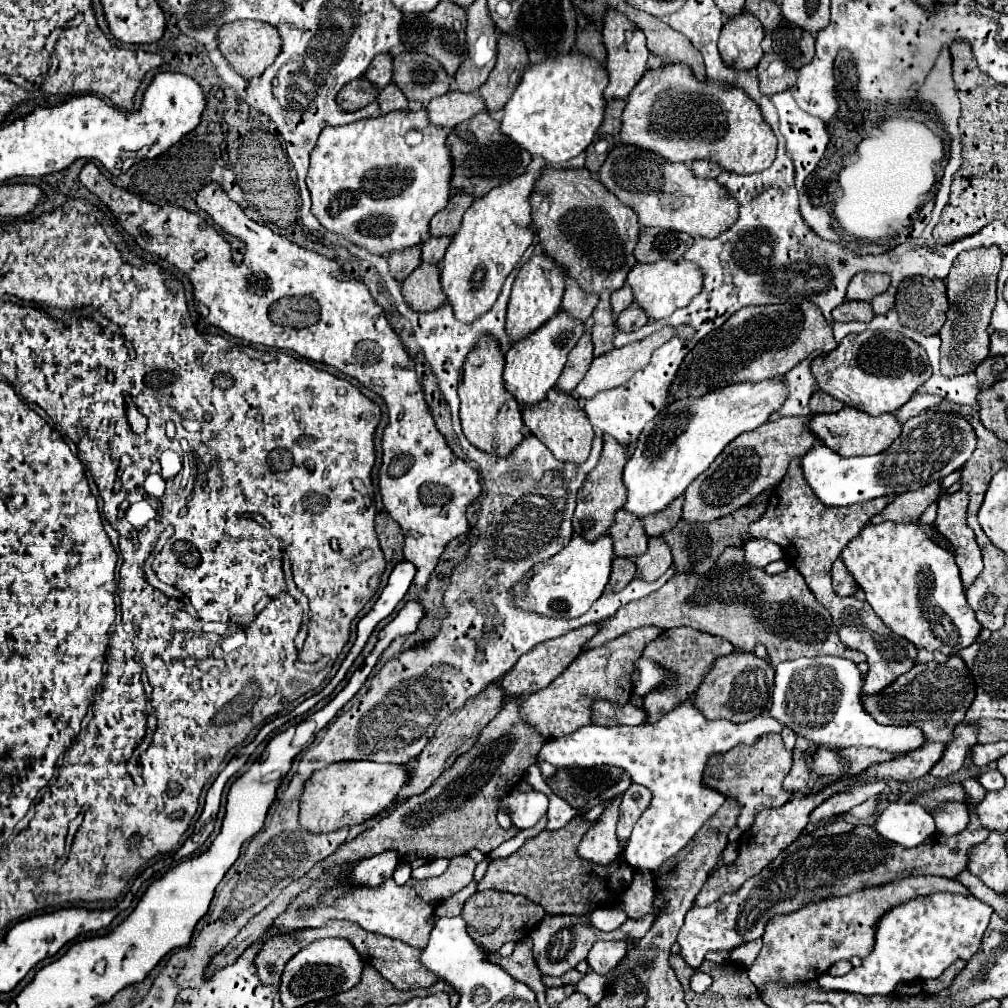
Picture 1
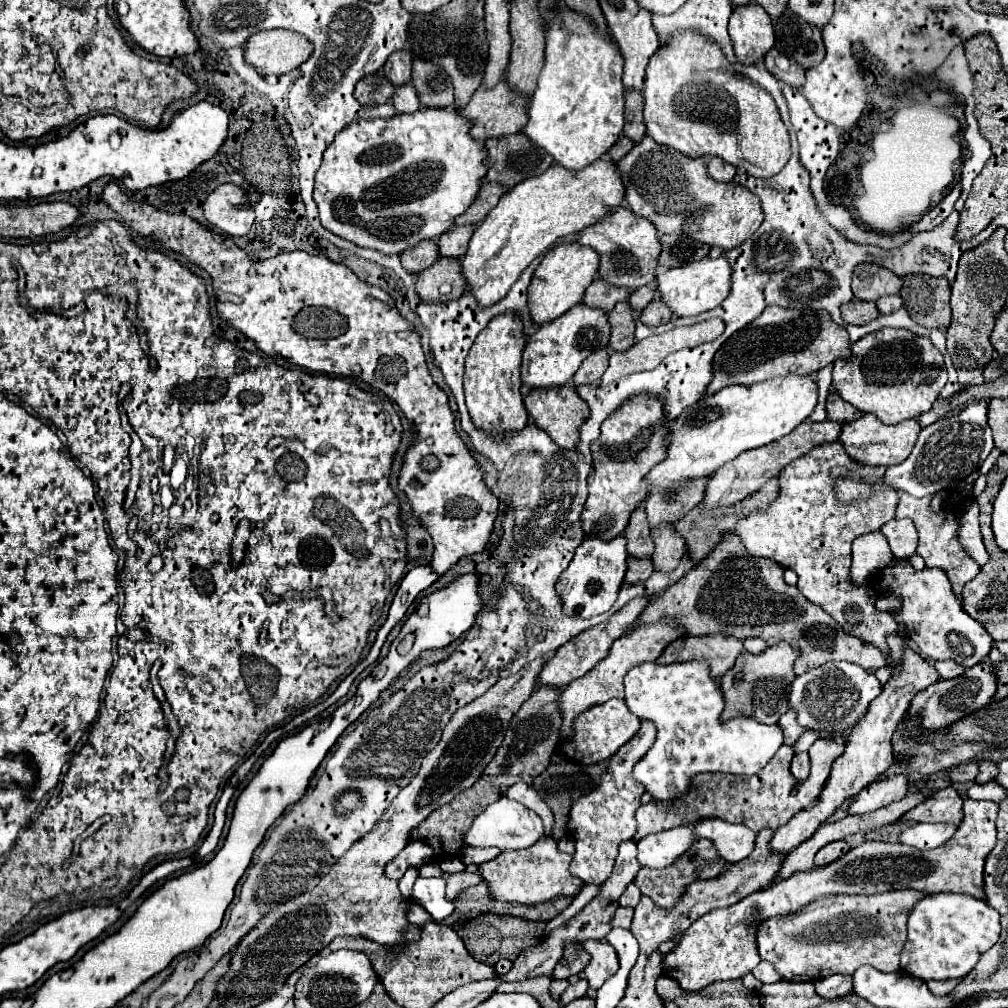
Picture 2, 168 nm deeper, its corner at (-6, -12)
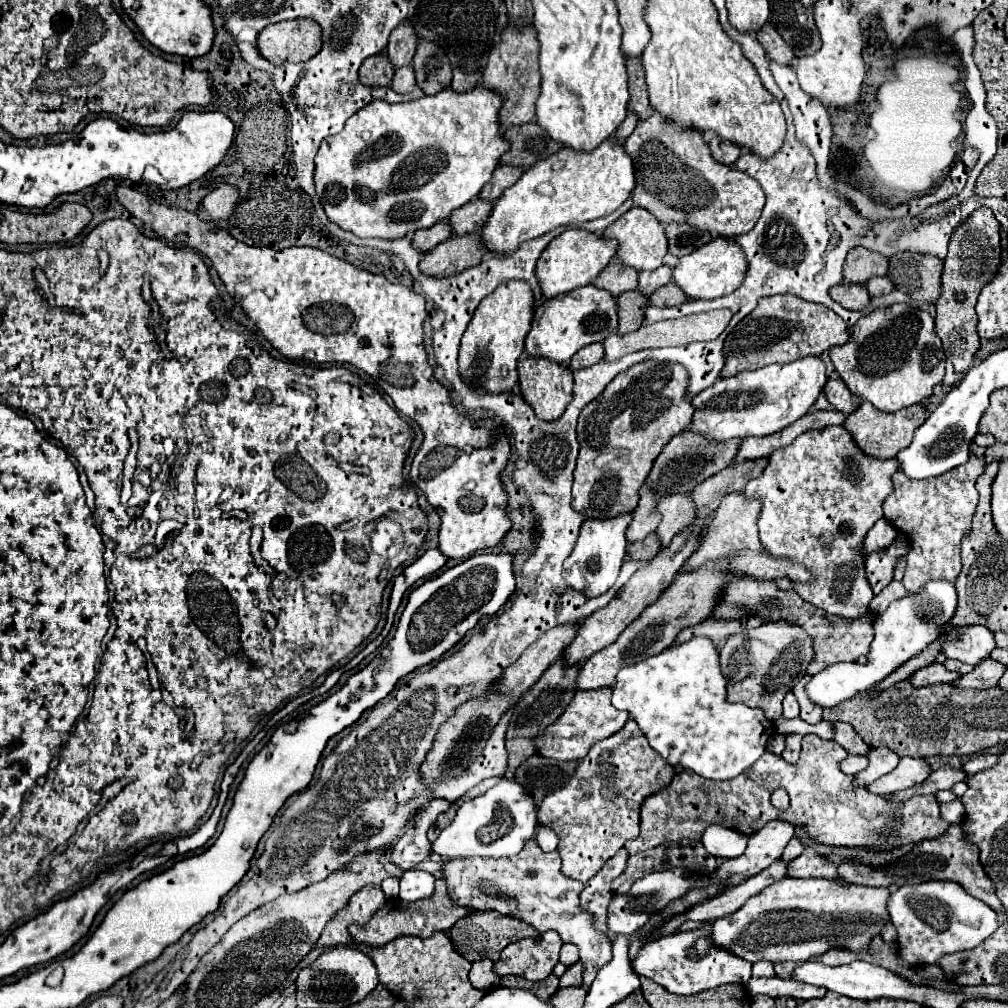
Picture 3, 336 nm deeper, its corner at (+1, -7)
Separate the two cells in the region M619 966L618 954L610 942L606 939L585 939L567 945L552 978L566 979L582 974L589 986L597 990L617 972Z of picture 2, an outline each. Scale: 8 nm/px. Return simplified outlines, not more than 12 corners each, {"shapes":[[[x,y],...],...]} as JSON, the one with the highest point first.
{"shapes":[[[606,939],[580,944],[591,956],[582,975],[597,990],[620,966]],[[580,941],[567,945],[552,978],[582,974],[591,959]]]}

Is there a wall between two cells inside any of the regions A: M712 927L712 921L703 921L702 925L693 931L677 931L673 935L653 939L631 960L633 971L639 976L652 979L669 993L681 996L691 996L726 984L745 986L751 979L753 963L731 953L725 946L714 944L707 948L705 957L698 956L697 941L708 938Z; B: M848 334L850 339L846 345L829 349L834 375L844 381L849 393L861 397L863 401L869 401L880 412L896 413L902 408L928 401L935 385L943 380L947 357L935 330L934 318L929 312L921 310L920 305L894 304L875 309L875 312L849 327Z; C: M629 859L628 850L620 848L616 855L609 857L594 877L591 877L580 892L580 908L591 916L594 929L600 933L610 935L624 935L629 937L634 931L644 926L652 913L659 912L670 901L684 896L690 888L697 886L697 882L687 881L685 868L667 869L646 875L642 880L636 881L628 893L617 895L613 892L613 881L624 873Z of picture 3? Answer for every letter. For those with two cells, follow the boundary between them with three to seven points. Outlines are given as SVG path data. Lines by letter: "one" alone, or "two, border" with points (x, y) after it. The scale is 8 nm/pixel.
A: one
B: one
C: two, border (614, 893), (607, 906), (607, 927), (610, 933)

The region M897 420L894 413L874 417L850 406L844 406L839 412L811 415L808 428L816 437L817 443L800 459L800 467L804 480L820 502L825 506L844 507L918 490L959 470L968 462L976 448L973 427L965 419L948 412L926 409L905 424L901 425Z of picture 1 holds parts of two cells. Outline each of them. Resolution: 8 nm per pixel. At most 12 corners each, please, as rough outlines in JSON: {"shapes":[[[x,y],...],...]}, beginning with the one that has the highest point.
{"shapes":[[[858,408],[811,415],[818,443],[840,456],[887,450],[901,434],[894,413]],[[926,409],[883,452],[800,459],[825,506],[940,481],[975,448],[965,419]]]}

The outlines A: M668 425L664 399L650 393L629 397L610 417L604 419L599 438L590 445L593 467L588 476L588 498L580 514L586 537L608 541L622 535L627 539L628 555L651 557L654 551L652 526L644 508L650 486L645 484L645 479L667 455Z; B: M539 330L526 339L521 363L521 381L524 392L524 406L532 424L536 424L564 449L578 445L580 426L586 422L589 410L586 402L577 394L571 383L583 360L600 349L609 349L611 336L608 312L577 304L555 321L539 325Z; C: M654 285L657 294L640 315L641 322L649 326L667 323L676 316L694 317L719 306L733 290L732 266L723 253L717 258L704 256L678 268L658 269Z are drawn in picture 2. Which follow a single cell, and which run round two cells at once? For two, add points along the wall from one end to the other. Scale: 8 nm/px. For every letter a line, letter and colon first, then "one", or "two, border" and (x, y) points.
A: two, border (643, 504), (640, 504), (630, 514), (622, 534)
B: two, border (570, 382), (549, 388), (528, 388), (525, 390)
C: two, border (657, 294), (666, 305), (674, 316)

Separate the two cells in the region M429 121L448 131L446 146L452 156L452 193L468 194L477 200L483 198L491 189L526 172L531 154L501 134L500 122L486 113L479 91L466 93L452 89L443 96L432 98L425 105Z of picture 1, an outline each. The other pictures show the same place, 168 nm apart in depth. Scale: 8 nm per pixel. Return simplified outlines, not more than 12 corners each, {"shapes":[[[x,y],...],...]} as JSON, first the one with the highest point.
{"shapes":[[[454,88],[425,107],[445,131],[485,111],[479,91]],[[486,111],[448,131],[452,193],[483,198],[529,151]]]}

